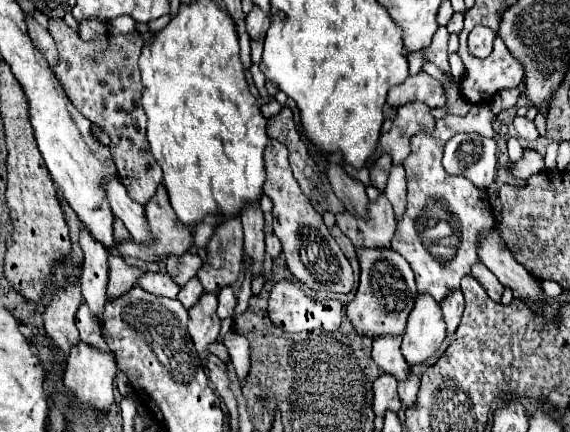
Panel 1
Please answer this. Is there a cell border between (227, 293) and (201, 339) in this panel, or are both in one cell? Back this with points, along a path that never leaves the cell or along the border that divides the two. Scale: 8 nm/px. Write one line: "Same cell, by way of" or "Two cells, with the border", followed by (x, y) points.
Two cells, with the border (220, 290), (218, 296), (217, 315), (222, 320)

